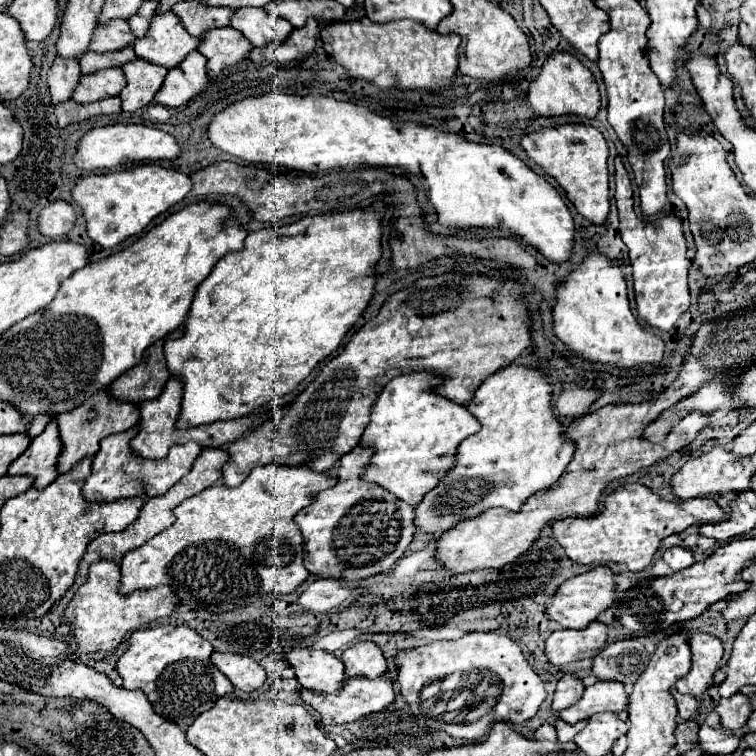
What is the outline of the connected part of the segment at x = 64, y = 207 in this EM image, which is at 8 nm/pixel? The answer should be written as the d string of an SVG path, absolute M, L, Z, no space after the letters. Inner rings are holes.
M54 201L38 217L38 229L42 235L52 239L64 239L74 229L76 211L66 201Z

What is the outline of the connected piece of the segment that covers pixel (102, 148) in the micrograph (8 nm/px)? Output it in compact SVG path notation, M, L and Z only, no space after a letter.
M108 125L108 127L96 127L80 139L74 163L84 171L98 171L98 169L116 169L116 167L128 165L128 163L176 159L176 157L180 157L180 153L182 153L180 143L172 135L168 135L156 127Z

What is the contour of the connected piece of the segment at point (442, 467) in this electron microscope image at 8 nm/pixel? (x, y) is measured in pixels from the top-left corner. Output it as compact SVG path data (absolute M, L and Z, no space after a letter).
M408 373L392 379L372 405L370 423L360 441L360 445L374 449L368 471L362 471L360 479L378 483L410 505L420 503L438 485L440 477L454 467L454 453L460 441L480 431L480 423L464 405L430 391L434 383L438 383L438 377L430 373Z

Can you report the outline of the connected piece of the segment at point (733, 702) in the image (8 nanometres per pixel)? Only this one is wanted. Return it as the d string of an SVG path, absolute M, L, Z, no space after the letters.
M736 693L728 699L720 699L720 703L714 707L714 711L720 715L724 729L736 731L736 729L744 727L748 715L752 713L752 707L750 707L750 699L746 695Z

